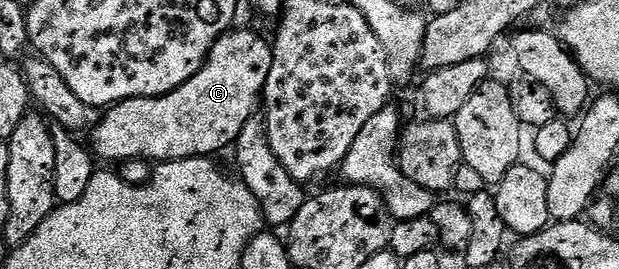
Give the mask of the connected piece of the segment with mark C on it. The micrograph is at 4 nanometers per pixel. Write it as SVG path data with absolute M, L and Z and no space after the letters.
M229 30L219 36L204 59L204 64L180 88L166 93L164 96L150 98L130 98L113 104L100 117L100 123L91 129L92 144L90 148L101 160L123 162L141 158L149 162L165 160L185 160L188 156L211 157L212 152L220 152L231 145L236 135L242 130L249 117L255 115L261 107L264 94L264 83L270 74L272 50L260 41L256 32L236 32Z

